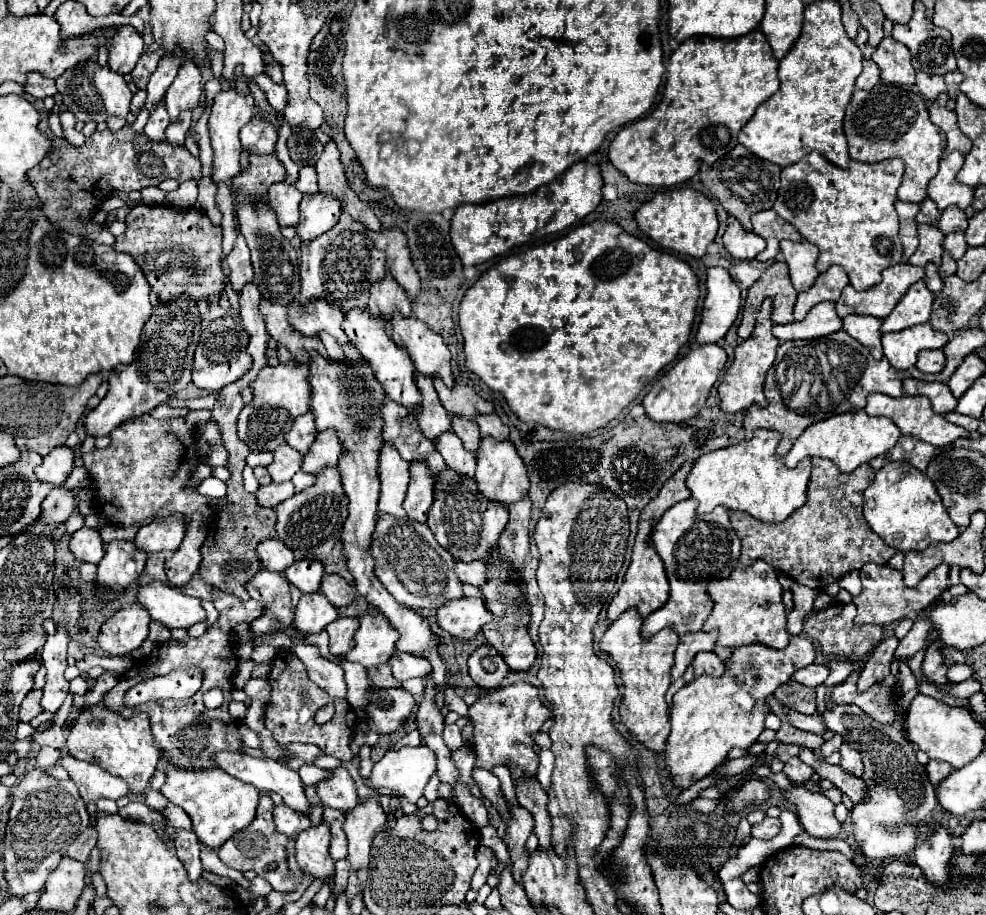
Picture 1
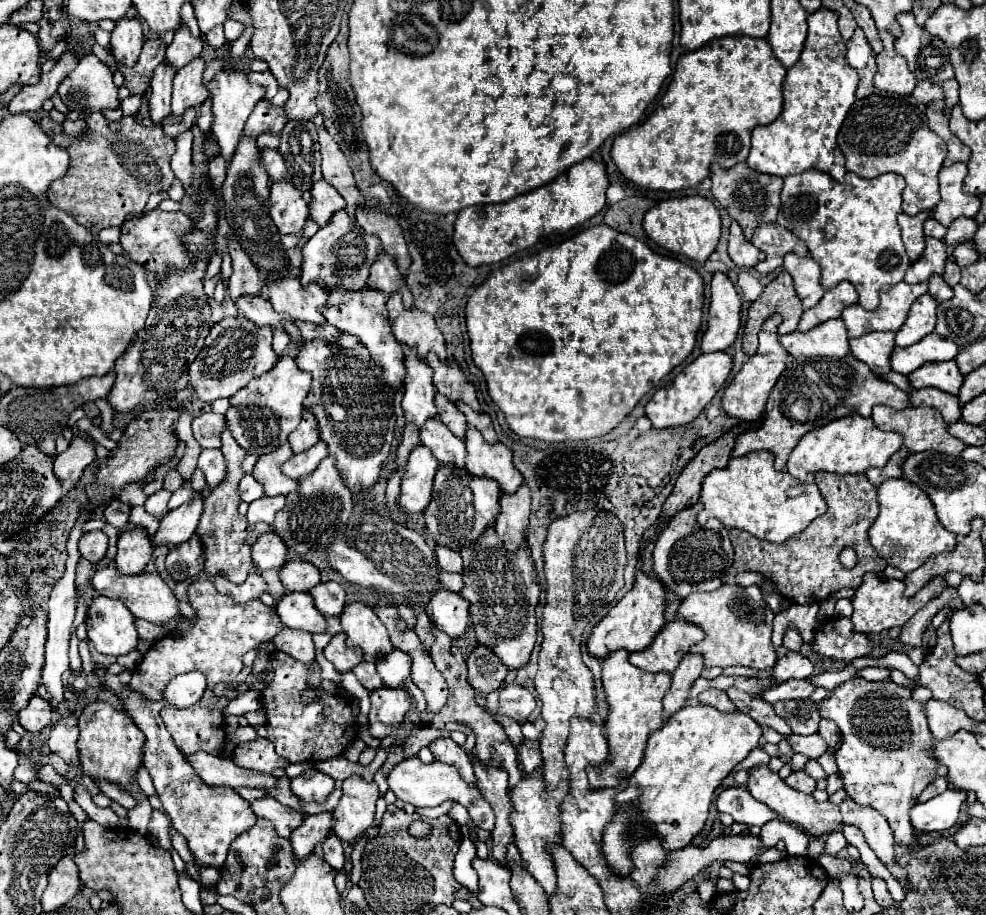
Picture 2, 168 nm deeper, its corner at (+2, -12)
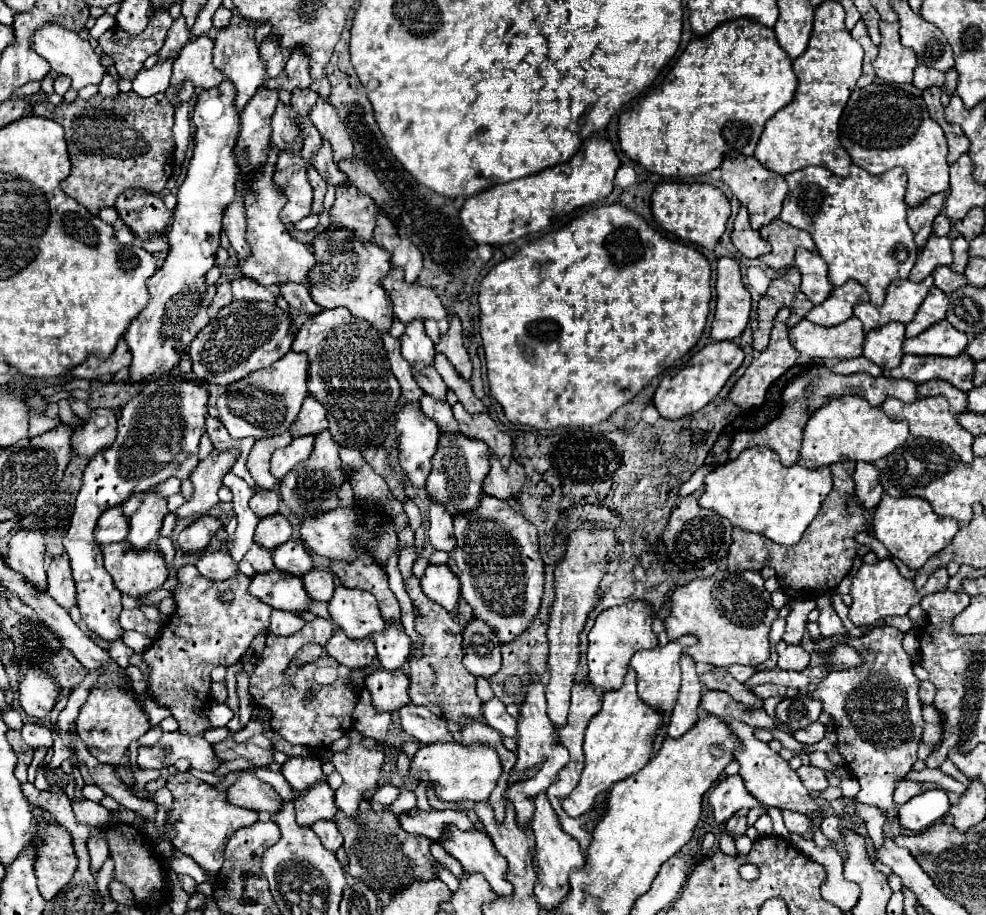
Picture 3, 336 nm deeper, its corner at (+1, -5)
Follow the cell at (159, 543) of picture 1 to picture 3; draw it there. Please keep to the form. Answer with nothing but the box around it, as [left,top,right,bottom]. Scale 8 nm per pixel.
[177,449,239,517]

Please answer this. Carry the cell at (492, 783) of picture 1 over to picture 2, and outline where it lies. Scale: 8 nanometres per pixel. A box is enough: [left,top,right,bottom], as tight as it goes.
[428,738,476,786]

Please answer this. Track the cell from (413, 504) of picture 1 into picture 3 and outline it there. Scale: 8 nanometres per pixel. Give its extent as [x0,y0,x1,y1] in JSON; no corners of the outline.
[397,401,439,487]

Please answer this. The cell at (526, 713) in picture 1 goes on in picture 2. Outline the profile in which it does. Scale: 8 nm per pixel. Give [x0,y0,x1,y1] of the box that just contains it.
[492,684,536,724]

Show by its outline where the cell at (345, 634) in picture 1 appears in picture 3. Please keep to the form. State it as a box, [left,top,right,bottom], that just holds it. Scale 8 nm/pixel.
[327,629,375,669]

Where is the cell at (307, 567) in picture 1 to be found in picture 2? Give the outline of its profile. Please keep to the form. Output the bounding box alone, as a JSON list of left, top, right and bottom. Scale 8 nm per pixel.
[280,560,320,592]

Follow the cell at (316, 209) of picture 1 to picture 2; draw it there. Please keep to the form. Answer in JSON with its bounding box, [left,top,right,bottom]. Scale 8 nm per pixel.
[310,180,346,228]

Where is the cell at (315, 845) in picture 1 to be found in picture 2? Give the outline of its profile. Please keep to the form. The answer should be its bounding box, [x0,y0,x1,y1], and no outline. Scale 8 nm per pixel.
[290,812,332,858]

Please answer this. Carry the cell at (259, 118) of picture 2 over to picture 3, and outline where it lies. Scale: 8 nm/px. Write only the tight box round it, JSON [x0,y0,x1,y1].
[265,51,313,91]

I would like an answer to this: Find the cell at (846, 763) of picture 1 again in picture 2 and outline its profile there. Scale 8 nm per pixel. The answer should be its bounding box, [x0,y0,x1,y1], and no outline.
[818,678,938,848]

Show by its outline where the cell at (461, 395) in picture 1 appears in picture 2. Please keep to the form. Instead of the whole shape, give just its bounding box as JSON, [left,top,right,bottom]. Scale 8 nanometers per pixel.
[428,354,480,412]

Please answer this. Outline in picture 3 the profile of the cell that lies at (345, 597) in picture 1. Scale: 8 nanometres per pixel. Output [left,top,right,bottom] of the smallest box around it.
[301,569,335,601]

